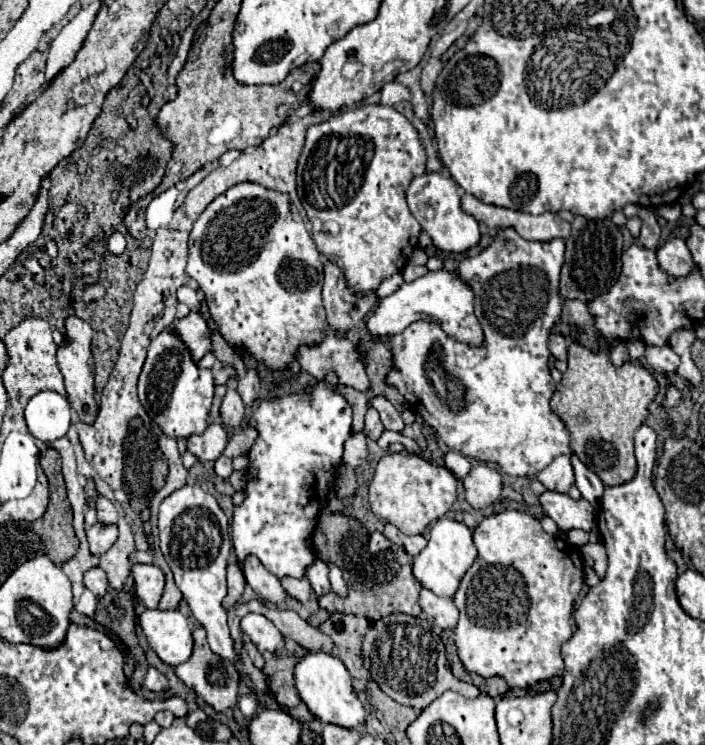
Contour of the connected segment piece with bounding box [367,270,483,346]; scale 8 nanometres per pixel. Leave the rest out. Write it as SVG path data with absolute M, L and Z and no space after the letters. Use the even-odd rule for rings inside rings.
M439 270L439 272L427 272L425 276L403 284L397 292L391 296L383 298L375 312L367 320L367 330L373 340L393 336L397 332L403 332L409 324L417 320L429 320L437 322L449 336L479 346L483 344L483 332L479 326L479 320L473 314L473 292L469 286L465 286L459 278L457 272L449 270Z

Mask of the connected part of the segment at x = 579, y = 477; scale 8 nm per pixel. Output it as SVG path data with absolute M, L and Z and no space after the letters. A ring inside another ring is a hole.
M575 454L571 456L571 462L573 462L573 468L575 468L575 486L579 488L581 496L585 500L589 500L595 508L599 506L599 500L603 496L603 482L599 480L599 476L595 472L591 472Z

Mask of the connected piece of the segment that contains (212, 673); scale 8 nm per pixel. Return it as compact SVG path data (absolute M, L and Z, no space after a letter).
M197 628L193 632L193 640L195 640L195 648L193 654L187 662L175 666L175 674L177 678L195 690L195 694L199 698L203 698L215 712L223 712L227 708L233 708L237 704L237 686L239 686L239 672L235 670L235 666L227 660L221 660L217 654L211 652L209 644L207 644L207 634L203 632L203 628Z

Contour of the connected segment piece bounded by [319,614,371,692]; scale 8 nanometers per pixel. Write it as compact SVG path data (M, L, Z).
M333 614L325 624L319 628L327 632L333 642L333 654L343 660L347 666L351 678L353 678L353 690L361 692L365 690L365 684L371 678L371 672L363 666L363 654L361 654L361 644L363 636L367 634L369 620L365 616L355 616L355 614Z

